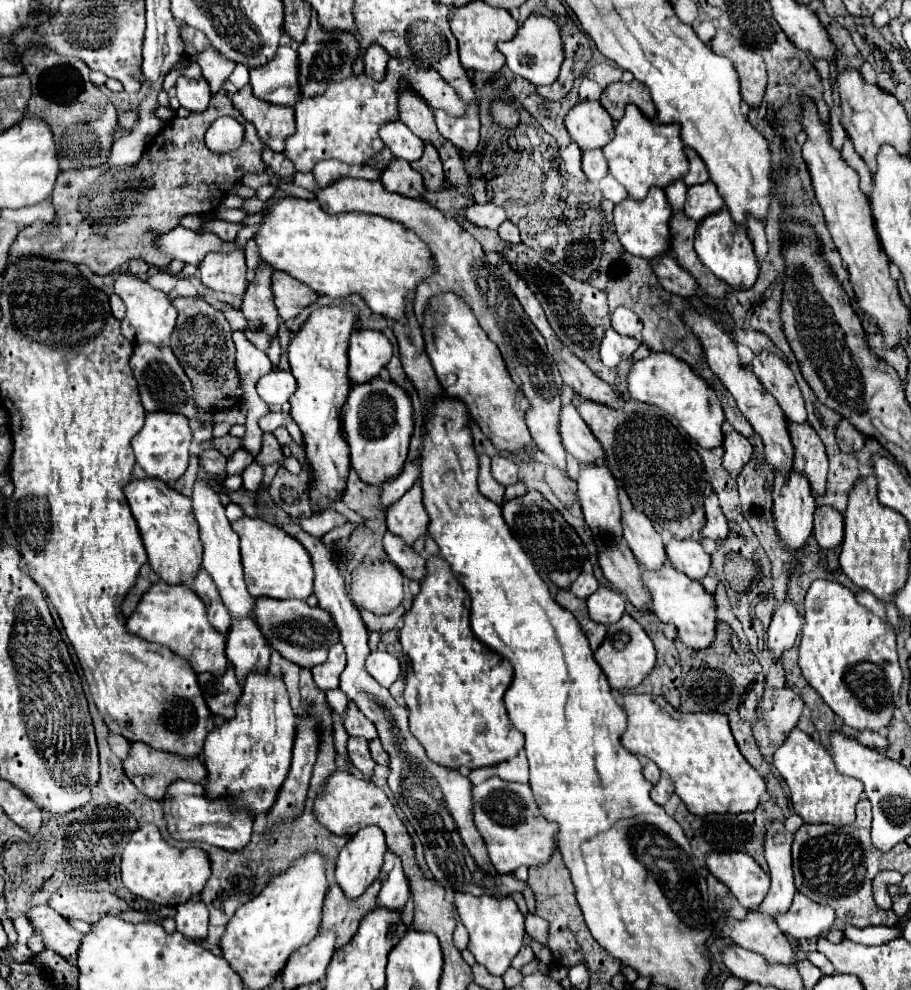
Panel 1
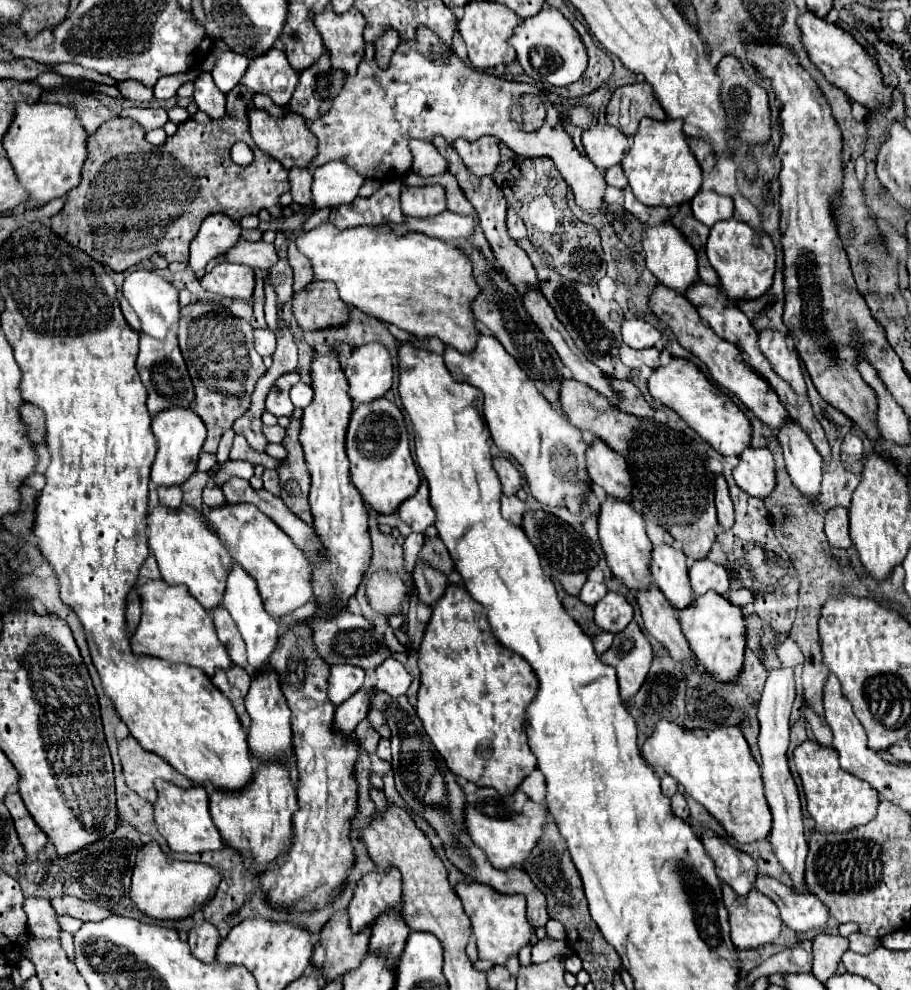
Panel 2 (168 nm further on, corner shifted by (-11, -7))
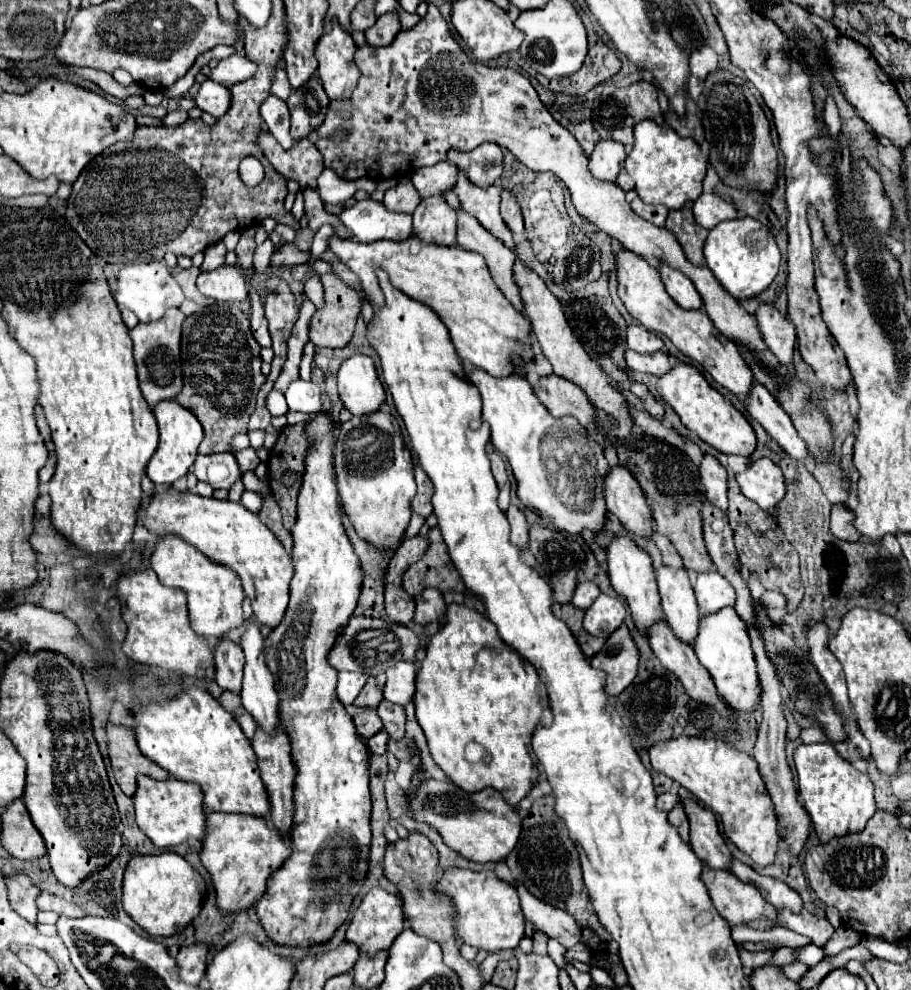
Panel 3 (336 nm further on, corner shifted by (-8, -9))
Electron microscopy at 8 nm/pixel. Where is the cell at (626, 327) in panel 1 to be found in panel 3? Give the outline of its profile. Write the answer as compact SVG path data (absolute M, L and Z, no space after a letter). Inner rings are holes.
M631 325L627 331L627 343L629 349L637 351L637 353L653 353L663 349L663 341L657 333L645 329L643 325Z

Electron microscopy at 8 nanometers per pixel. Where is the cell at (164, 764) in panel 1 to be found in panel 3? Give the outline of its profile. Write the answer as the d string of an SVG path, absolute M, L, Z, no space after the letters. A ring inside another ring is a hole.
M107 723L105 729L107 729L107 749L109 749L111 769L113 769L115 781L119 783L119 787L125 795L131 797L135 793L137 773L149 775L159 781L169 777L169 773L165 769L161 769L157 763L149 761L137 749L137 739L135 739L135 733L131 727Z

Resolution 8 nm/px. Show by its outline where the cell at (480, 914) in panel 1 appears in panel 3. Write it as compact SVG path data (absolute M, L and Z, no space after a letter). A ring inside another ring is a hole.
M451 867L433 885L433 891L451 899L455 907L455 931L463 943L495 953L499 949L515 949L523 939L523 913L519 907L517 889L511 883L501 881L493 871Z

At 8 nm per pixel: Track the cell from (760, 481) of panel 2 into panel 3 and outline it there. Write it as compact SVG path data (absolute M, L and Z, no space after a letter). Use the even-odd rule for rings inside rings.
M769 459L753 461L743 473L737 475L737 483L745 497L755 501L761 509L773 509L785 497L785 483L781 469Z

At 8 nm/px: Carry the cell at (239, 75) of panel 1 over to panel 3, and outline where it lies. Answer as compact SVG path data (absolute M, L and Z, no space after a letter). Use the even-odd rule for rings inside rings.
M269 97L261 105L261 117L263 117L269 133L281 143L281 147L291 149L293 147L293 137L289 135L289 109L287 109L287 103L277 99L277 97Z

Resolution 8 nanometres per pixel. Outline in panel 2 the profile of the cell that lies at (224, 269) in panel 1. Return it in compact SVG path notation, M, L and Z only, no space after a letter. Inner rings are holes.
M220 263L210 273L206 273L200 283L206 291L216 295L250 301L254 291L254 271L246 265Z

